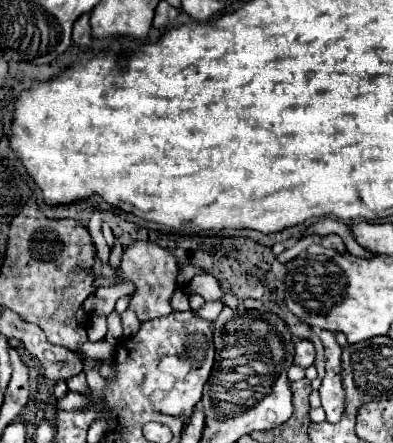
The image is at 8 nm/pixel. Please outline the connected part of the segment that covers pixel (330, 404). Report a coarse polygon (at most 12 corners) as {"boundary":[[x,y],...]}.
{"boundary":[[320,329],[326,347],[326,377],[320,385],[326,421],[344,413],[340,345]]}

